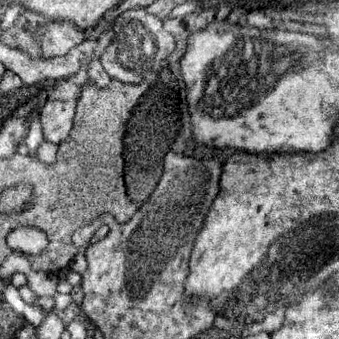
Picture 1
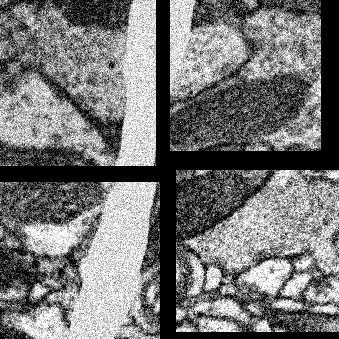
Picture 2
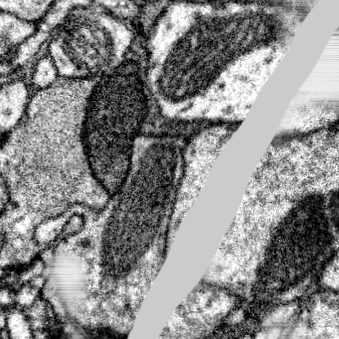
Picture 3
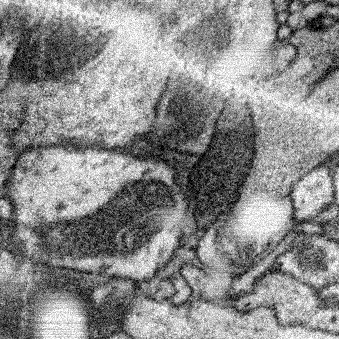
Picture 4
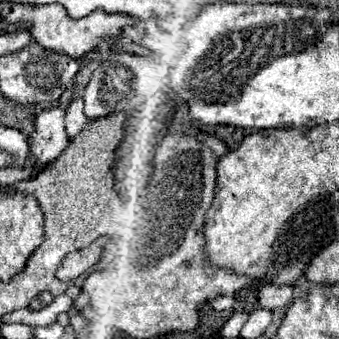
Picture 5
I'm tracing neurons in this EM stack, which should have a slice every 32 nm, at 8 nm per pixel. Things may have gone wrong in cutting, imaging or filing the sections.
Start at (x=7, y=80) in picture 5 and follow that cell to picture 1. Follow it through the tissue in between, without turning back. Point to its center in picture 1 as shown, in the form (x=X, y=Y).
(x=58, y=40)

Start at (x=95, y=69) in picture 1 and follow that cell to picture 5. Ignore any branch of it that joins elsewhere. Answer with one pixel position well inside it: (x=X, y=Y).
(x=76, y=120)

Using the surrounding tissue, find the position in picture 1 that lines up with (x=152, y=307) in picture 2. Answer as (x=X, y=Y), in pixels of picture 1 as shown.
(x=138, y=37)

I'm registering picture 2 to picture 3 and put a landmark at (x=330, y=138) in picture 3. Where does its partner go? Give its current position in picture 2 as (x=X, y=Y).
(x=25, y=50)

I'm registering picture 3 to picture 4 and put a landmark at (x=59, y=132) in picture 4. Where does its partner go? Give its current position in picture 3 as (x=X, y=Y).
(x=303, y=146)

